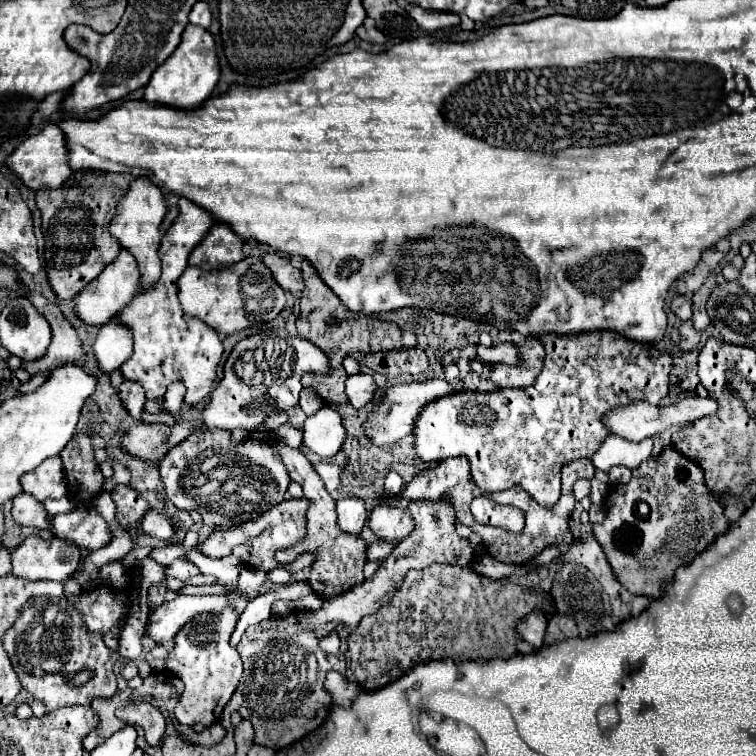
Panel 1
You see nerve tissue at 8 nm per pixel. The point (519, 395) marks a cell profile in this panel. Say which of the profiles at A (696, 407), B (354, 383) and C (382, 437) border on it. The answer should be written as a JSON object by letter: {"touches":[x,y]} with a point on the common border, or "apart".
{"A":{"touches":[624,406]},"B":"apart","C":{"touches":[428,404]}}

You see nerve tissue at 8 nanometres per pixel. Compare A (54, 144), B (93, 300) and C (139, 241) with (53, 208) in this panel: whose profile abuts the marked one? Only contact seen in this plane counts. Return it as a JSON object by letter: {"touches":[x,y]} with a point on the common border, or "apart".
{"A":{"touches":[55,188]},"B":{"touches":[98,274]},"C":{"touches":[114,215]}}

